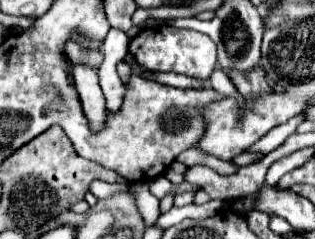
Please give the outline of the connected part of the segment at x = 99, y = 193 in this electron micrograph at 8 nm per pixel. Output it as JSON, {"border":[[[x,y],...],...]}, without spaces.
{"border":[[[93,180],[89,192],[91,192],[97,200],[103,200],[103,198],[109,198],[111,194],[115,194],[115,190],[127,190],[127,188],[129,188],[129,186],[111,186],[111,184],[105,184],[105,182],[101,182],[101,180]]]}

